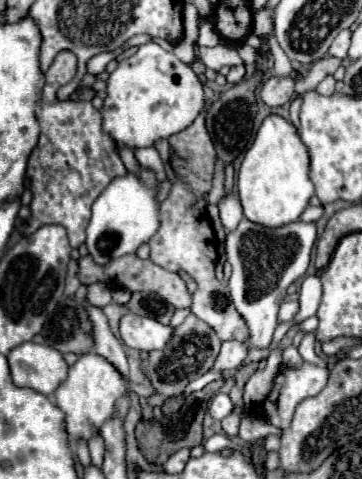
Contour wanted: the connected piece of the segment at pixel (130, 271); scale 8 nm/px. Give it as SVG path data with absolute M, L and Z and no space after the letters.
M88 254L88 256L80 258L80 274L78 276L80 276L80 282L86 284L86 286L94 284L94 282L108 284L108 278L110 278L112 284L122 286L122 288L126 286L126 290L130 290L130 292L150 290L150 292L156 292L158 296L162 296L174 308L188 308L192 304L192 296L186 290L186 282L178 274L164 270L162 266L154 264L152 260L142 260L136 254L126 254L126 256L118 258L118 260L110 260L110 264L104 264L104 266L94 264L94 260L90 260L90 254Z

